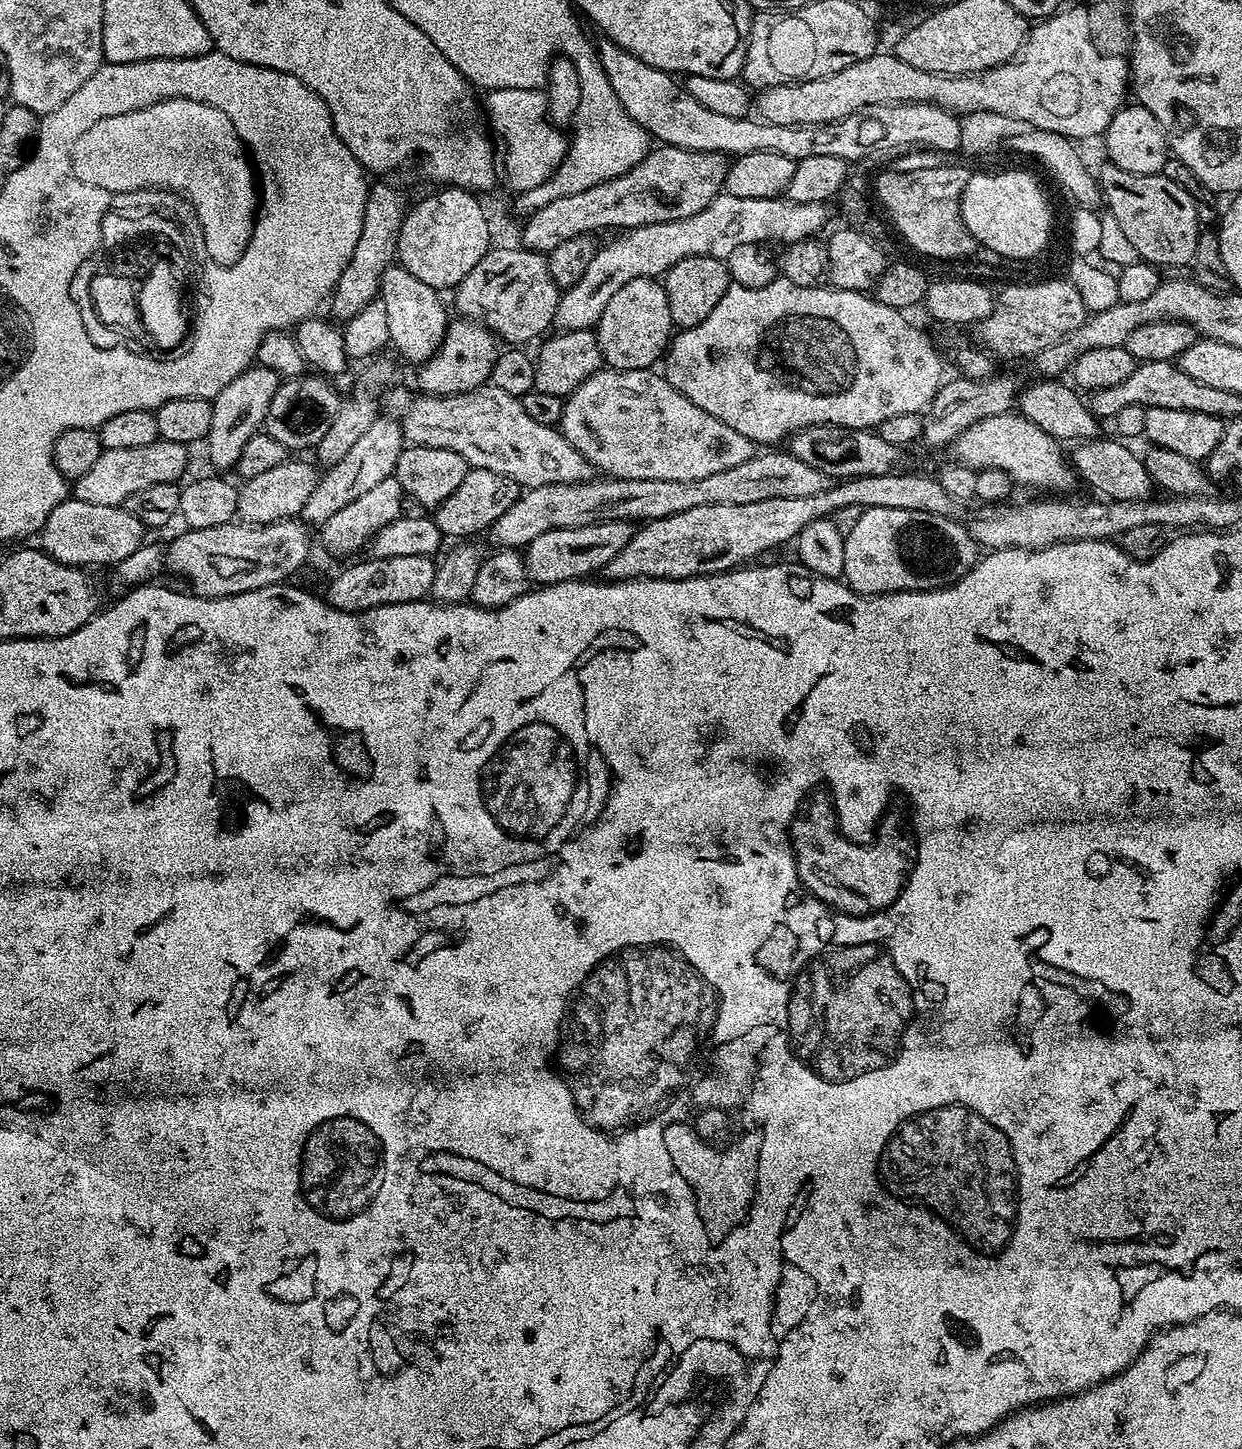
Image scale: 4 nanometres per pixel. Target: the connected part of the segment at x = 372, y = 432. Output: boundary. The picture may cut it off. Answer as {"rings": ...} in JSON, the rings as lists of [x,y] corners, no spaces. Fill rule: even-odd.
{"rings":[[[385,414],[381,415],[370,426],[370,430],[366,430],[366,434],[362,434],[361,440],[346,453],[342,462],[338,462],[333,468],[327,469],[317,479],[314,494],[310,494],[302,513],[302,520],[305,525],[319,526],[324,524],[326,518],[330,518],[330,514],[334,514],[334,510],[343,510],[346,506],[350,506],[350,502],[354,502],[354,498],[368,493],[377,482],[382,482],[382,478],[395,473],[396,463],[406,447],[406,441],[401,428],[401,421],[394,419],[391,420]]]}

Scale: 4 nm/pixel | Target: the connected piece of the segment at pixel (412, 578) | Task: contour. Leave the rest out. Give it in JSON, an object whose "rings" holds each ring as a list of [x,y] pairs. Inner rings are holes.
{"rings":[[[430,556],[357,559],[328,584],[326,599],[330,606],[343,612],[361,612],[387,604],[425,599],[434,586],[437,561]]]}

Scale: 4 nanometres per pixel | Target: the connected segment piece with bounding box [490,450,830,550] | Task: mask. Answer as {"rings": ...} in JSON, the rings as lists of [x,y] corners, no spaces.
{"rings":[[[760,450],[746,458],[742,466],[722,470],[722,474],[710,474],[710,478],[698,478],[690,482],[670,482],[662,478],[649,480],[617,480],[593,478],[580,484],[538,486],[520,493],[520,499],[492,523],[490,537],[495,547],[523,550],[534,538],[546,534],[546,530],[562,530],[574,526],[600,524],[603,520],[627,520],[647,522],[661,520],[694,506],[746,506],[746,502],[766,502],[766,498],[810,498],[810,494],[822,494],[830,486],[830,477],[814,466],[806,466],[794,458],[791,450]]]}

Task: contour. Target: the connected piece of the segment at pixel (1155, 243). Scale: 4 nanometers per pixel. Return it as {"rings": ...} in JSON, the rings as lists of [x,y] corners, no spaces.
{"rings":[[[1112,163],[1098,172],[1098,183],[1103,203],[1108,203],[1107,215],[1112,216],[1122,234],[1138,250],[1140,259],[1146,264],[1155,264],[1161,269],[1180,268],[1191,265],[1195,258],[1202,231],[1200,215],[1196,213],[1196,200],[1178,182],[1170,182],[1163,174],[1130,174]]]}

